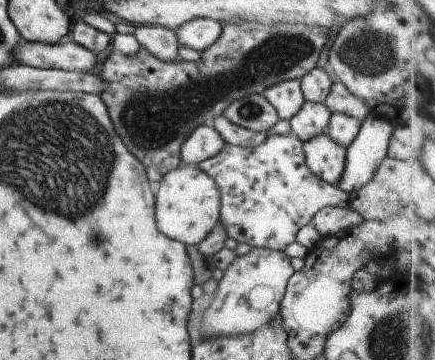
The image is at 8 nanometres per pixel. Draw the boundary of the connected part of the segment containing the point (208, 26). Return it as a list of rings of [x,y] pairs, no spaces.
[[[194,18],[183,23],[172,31],[176,38],[176,46],[192,49],[194,52],[203,52],[212,45],[223,31],[219,22],[210,18]]]

